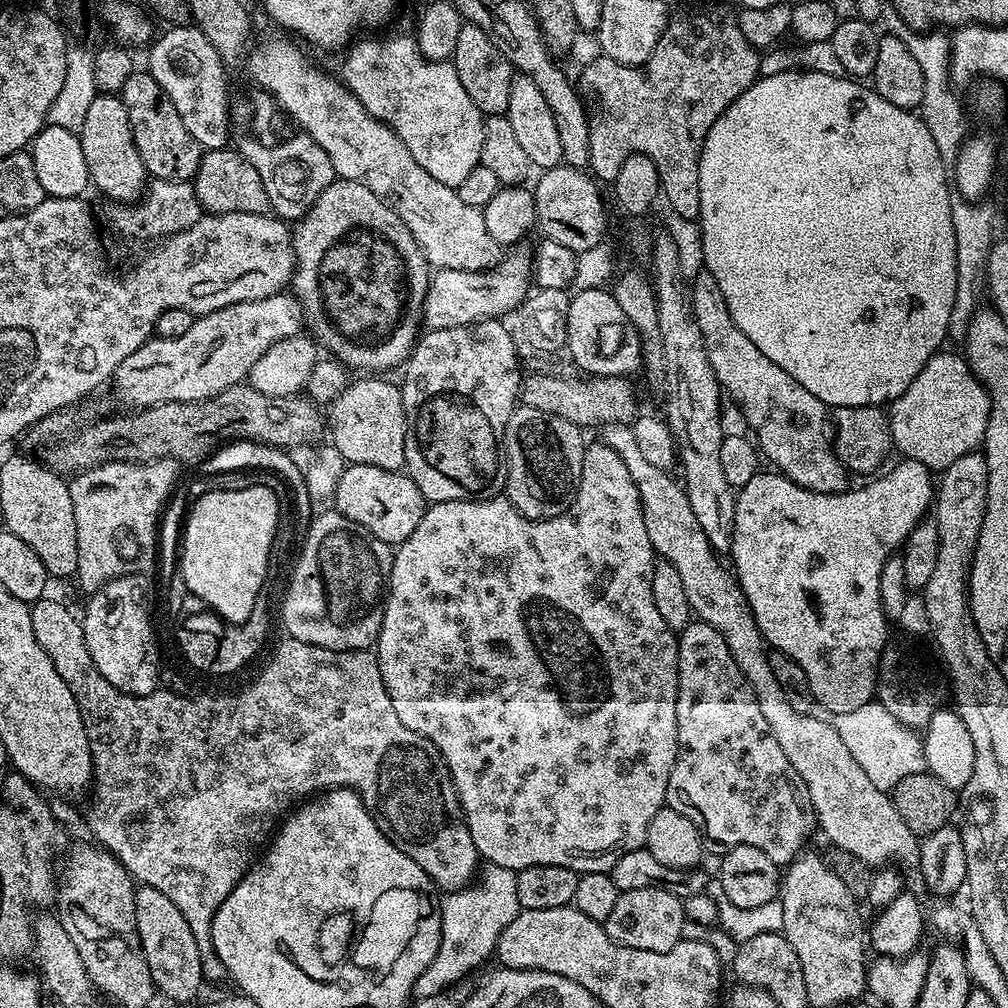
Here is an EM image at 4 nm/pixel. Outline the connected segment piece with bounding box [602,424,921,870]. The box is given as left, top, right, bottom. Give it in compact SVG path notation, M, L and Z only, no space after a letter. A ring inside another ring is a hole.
M605 424L602 432L604 432L602 443L610 446L610 450L614 450L618 458L626 462L626 470L630 470L630 478L634 478L634 486L638 486L642 514L646 522L646 534L650 534L653 552L657 557L668 560L670 566L674 566L674 570L678 570L678 575L682 578L682 586L686 586L686 598L690 602L693 613L703 623L714 626L714 630L718 630L722 638L726 638L726 646L730 646L730 654L734 662L738 662L738 670L742 670L742 674L748 679L748 685L754 690L758 698L758 706L766 717L774 738L778 738L778 746L782 746L782 754L790 758L790 766L798 770L802 782L806 782L806 790L810 790L810 802L816 811L816 823L819 831L821 833L824 831L825 838L829 840L827 843L833 848L850 850L873 870L879 870L885 866L919 869L921 841L912 833L910 826L902 822L902 814L898 814L891 795L885 789L874 786L874 782L870 782L870 777L863 772L862 766L858 766L858 762L854 762L854 757L850 755L850 750L846 750L842 738L838 738L834 726L822 722L819 715L794 710L794 706L786 702L786 694L782 694L778 682L774 682L774 670L770 670L766 641L758 630L748 599L744 597L744 591L736 583L735 575L729 571L726 564L724 569L724 564L720 561L723 559L710 546L702 526L698 526L698 518L694 518L694 510L690 510L690 498L684 493L683 483L677 477L675 480L674 477L668 476L672 474L658 469L641 455L637 447L637 439L634 438L629 425Z

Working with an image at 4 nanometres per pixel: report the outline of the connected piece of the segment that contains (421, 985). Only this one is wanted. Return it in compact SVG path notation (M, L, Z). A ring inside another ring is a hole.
M488 864L479 877L475 886L469 886L460 889L458 892L444 892L440 900L440 945L438 946L438 954L434 954L434 962L430 962L430 966L426 966L426 970L422 970L422 974L418 974L418 982L414 982L413 997L416 1000L422 998L430 998L434 994L442 994L448 991L450 986L467 981L468 975L483 962L487 956L491 957L496 951L496 943L502 934L502 930L506 930L506 926L510 926L510 922L514 922L514 918L522 911L518 902L518 878L516 873L510 868L503 868L497 864Z

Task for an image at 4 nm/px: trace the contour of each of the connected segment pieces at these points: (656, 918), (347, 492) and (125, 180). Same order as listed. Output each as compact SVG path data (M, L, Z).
M647 888L621 892L610 918L602 923L606 934L610 934L610 938L622 946L630 946L634 950L665 952L680 941L685 921L684 900L681 897L661 888Z
M348 464L340 473L335 511L350 518L350 522L358 522L358 526L370 530L370 534L382 542L398 546L410 538L410 534L414 534L414 526L422 522L425 507L422 490L418 490L416 483L403 471L391 472L378 466Z
M97 94L94 102L90 102L90 111L82 121L78 135L93 189L97 188L102 195L109 196L109 201L117 204L129 205L144 195L150 177L134 146L130 114L126 114L126 106L119 95Z

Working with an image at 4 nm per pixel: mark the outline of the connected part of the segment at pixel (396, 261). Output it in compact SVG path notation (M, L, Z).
M335 179L310 206L310 210L300 220L295 221L292 233L292 249L296 259L296 271L292 273L292 283L290 285L291 295L299 302L304 310L306 328L314 337L317 345L324 348L329 357L335 358L349 369L361 368L364 374L388 374L391 368L399 369L401 365L411 356L416 341L422 332L422 317L424 315L424 299L428 293L428 281L430 279L430 265L428 259L422 254L414 234L402 222L399 212L391 208L378 194L374 194L366 186L362 186L353 180Z

